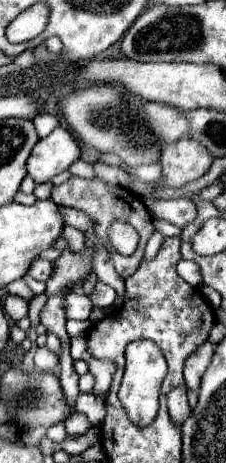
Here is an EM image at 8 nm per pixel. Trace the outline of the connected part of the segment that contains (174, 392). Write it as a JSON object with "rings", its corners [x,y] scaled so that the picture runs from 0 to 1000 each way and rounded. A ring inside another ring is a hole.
{"rings":[[[788,834],[788,838],[761,838],[752,851],[735,855],[735,860],[743,860],[752,903],[761,903],[788,920],[841,898],[841,877],[832,877],[832,855],[823,855],[823,847],[832,847],[823,834]]]}

